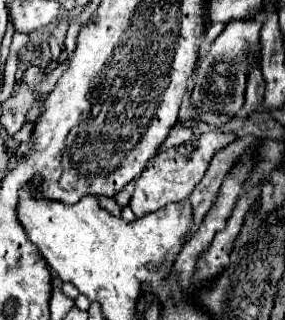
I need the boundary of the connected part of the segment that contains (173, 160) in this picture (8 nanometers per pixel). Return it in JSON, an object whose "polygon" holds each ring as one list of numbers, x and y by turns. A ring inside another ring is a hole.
{"polygon":[[205,133,201,137,191,139,183,147,173,147,173,149,167,149,165,153,155,155,149,161,149,165,145,167,145,171,135,179,135,193,133,193,131,201,129,201,129,207,133,209,135,217,159,211,169,203,187,199,189,193,195,189,195,185,203,179,211,157,219,149,229,145,233,139,235,139,233,133]]}

